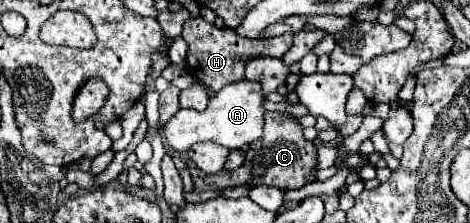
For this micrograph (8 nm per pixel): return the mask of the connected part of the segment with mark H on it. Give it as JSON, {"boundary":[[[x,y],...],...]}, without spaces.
{"boundary":[[[203,17],[197,19],[187,19],[183,23],[183,33],[181,37],[187,41],[189,51],[187,51],[187,67],[189,73],[207,83],[211,89],[223,89],[229,83],[241,81],[243,79],[243,69],[247,59],[253,57],[281,57],[289,51],[293,45],[293,35],[281,35],[281,37],[271,37],[271,39],[243,39],[235,35],[231,29],[217,29],[215,25],[207,23]]]}

